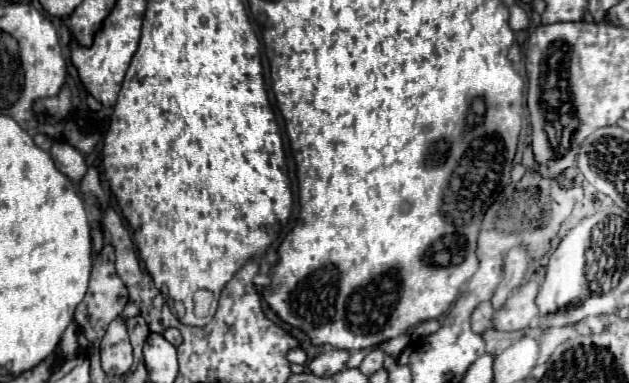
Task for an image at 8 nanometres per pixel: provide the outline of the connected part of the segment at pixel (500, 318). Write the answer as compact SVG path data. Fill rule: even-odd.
M535 280L523 284L519 290L515 290L505 306L493 312L493 328L501 332L515 332L525 326L529 326L539 310L535 306L535 296L539 292L539 284Z

